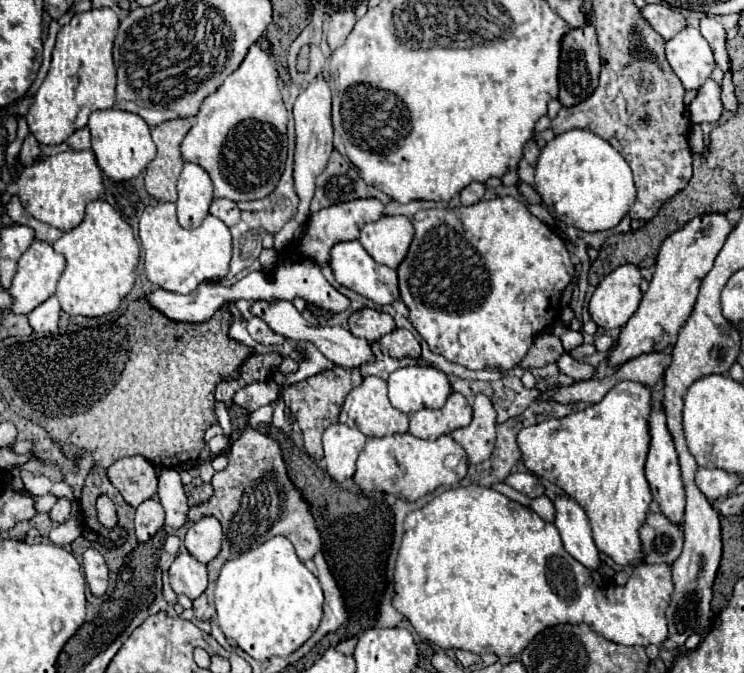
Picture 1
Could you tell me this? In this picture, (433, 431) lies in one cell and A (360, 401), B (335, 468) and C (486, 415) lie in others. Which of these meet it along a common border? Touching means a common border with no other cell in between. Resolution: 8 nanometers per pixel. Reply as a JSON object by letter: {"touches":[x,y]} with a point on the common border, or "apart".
{"A":{"touches":[408,423]},"B":"apart","C":{"touches":[469,422]}}

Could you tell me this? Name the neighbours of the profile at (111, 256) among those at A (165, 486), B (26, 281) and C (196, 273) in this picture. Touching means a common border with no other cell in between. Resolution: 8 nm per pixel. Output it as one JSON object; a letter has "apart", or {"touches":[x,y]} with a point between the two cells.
{"A":"apart","B":{"touches":[63,270]},"C":{"touches":[141,251]}}

